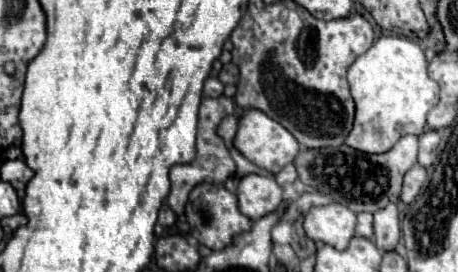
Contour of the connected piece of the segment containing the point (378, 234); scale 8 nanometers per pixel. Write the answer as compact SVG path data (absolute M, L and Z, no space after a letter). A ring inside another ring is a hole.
M395 204L385 206L373 214L373 230L375 230L375 246L381 250L395 250L401 228L399 228L399 210Z

